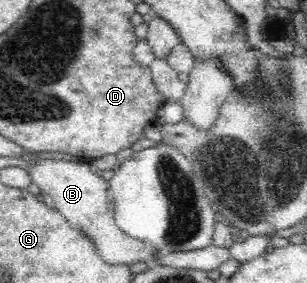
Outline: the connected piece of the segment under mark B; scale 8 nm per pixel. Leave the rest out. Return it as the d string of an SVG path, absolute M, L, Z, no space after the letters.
M54 157L34 159L24 170L30 176L30 183L37 185L39 193L46 196L47 201L61 213L67 223L92 240L106 264L131 266L140 261L154 263L157 252L146 249L140 241L125 234L117 226L108 208L110 193L106 176L92 170L89 164Z

